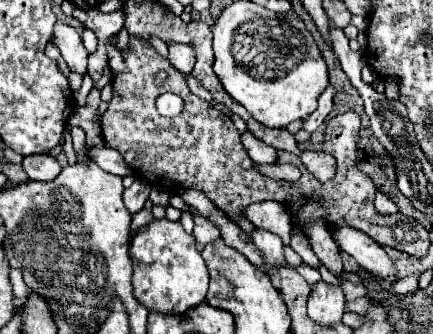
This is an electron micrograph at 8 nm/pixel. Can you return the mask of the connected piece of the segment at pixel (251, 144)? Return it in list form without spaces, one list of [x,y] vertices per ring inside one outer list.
[[[250,131],[242,135],[242,145],[244,145],[244,149],[248,151],[248,155],[250,155],[252,161],[256,161],[256,163],[268,163],[268,165],[276,163],[276,153],[274,153],[274,149],[272,149],[270,145],[266,145],[264,141],[256,139]]]

